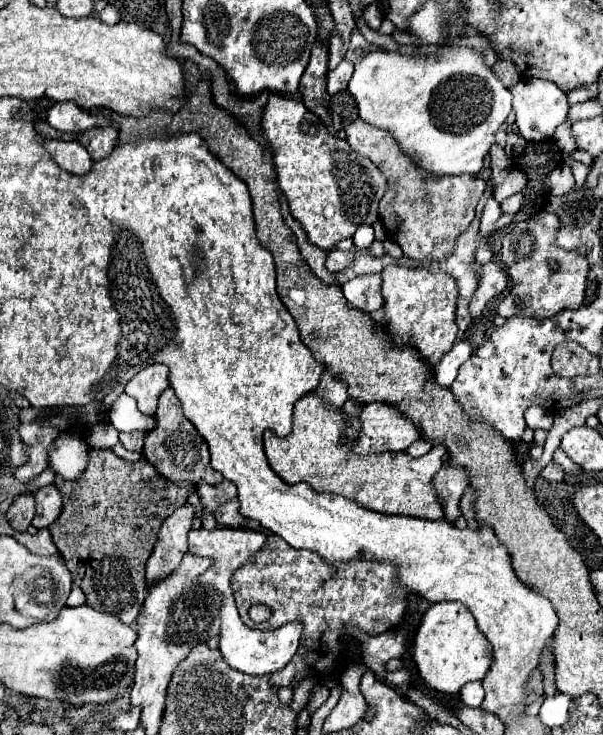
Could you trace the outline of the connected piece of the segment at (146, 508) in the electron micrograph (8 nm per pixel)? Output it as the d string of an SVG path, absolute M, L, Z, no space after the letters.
M91 449L89 465L83 477L79 481L65 481L55 477L55 485L63 493L63 513L49 527L49 531L53 543L59 547L59 553L65 557L65 565L73 577L73 583L83 589L87 605L97 611L115 615L123 623L131 625L137 619L139 607L147 595L145 563L153 553L159 529L167 515L171 515L179 505L187 503L187 497L195 491L195 485L169 481L147 459L131 463L117 457L111 449Z

